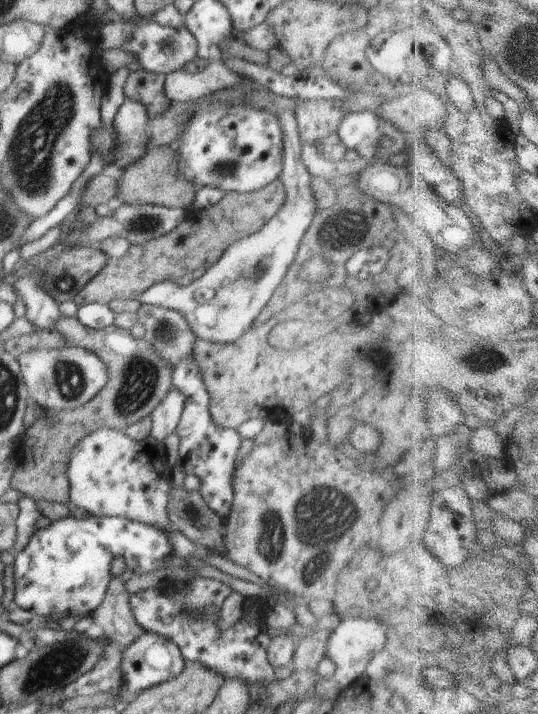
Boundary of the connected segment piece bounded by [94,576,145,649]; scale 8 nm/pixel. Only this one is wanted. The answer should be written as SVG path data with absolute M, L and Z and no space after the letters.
M111 576L104 600L94 611L94 623L100 625L110 641L121 649L145 632L132 616L129 596L124 580Z

